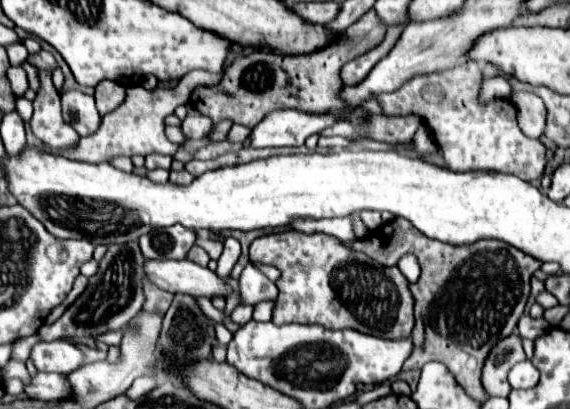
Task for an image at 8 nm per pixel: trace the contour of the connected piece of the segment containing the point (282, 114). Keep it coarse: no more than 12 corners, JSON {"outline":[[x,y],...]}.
{"outline":[[297,110],[269,112],[251,148],[303,146],[337,122]]}

